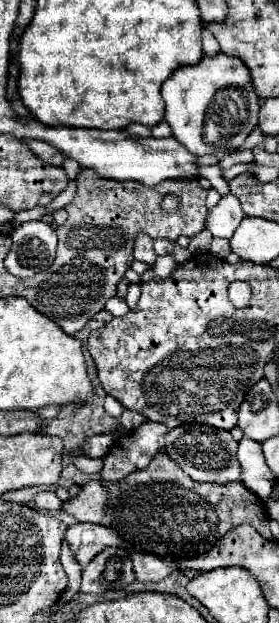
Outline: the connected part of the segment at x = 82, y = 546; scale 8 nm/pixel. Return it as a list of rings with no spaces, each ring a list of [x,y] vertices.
[[[82,522],[74,524],[66,532],[66,540],[68,540],[68,544],[70,544],[72,552],[76,554],[82,568],[86,564],[90,564],[96,554],[100,554],[102,550],[106,550],[110,546],[122,548],[128,552],[136,550],[132,544],[122,540],[114,530],[100,526],[100,524],[82,524]]]

